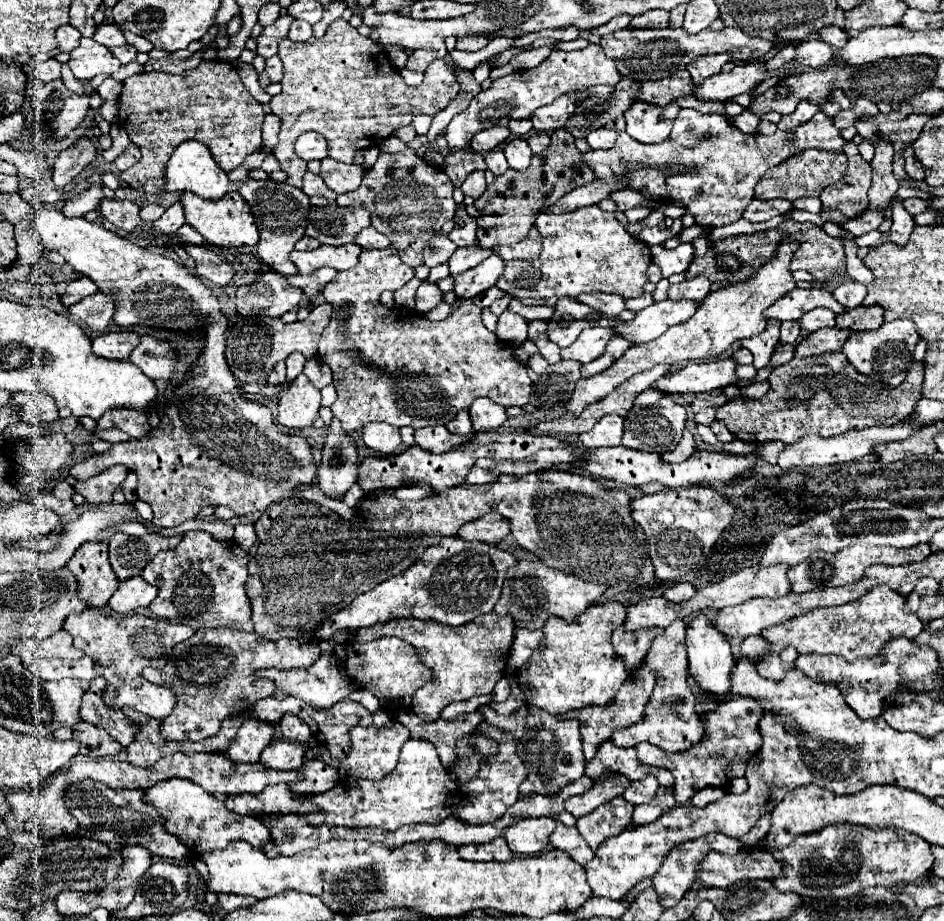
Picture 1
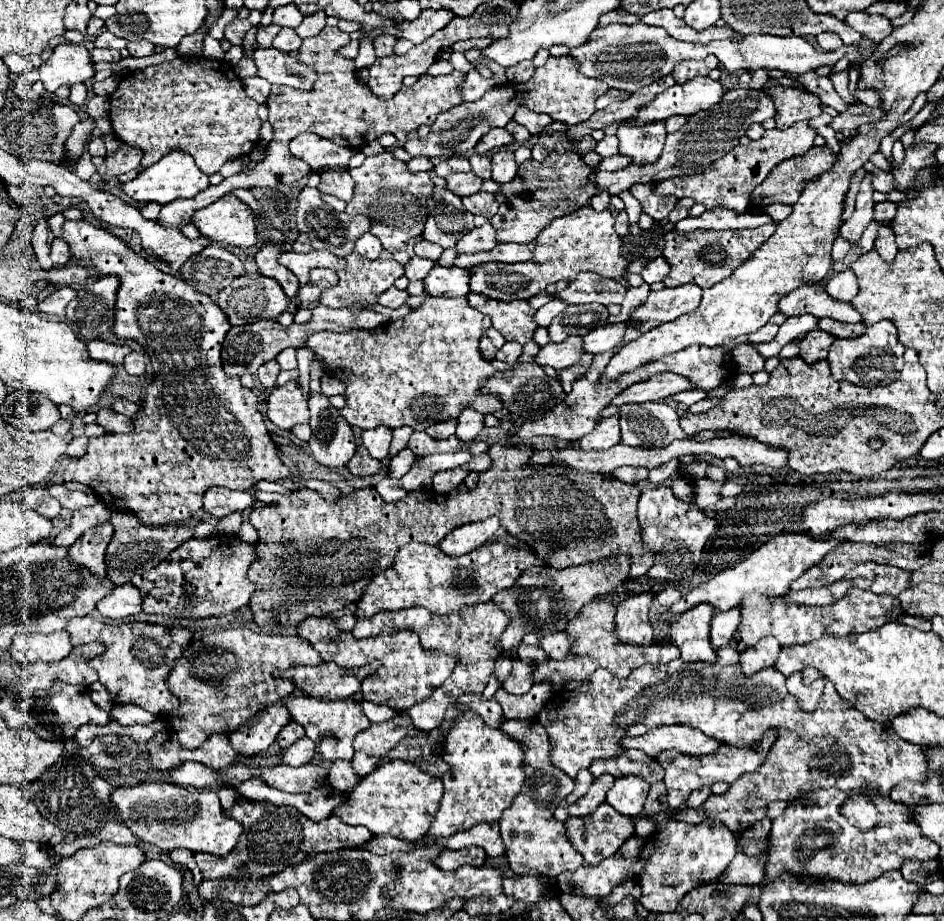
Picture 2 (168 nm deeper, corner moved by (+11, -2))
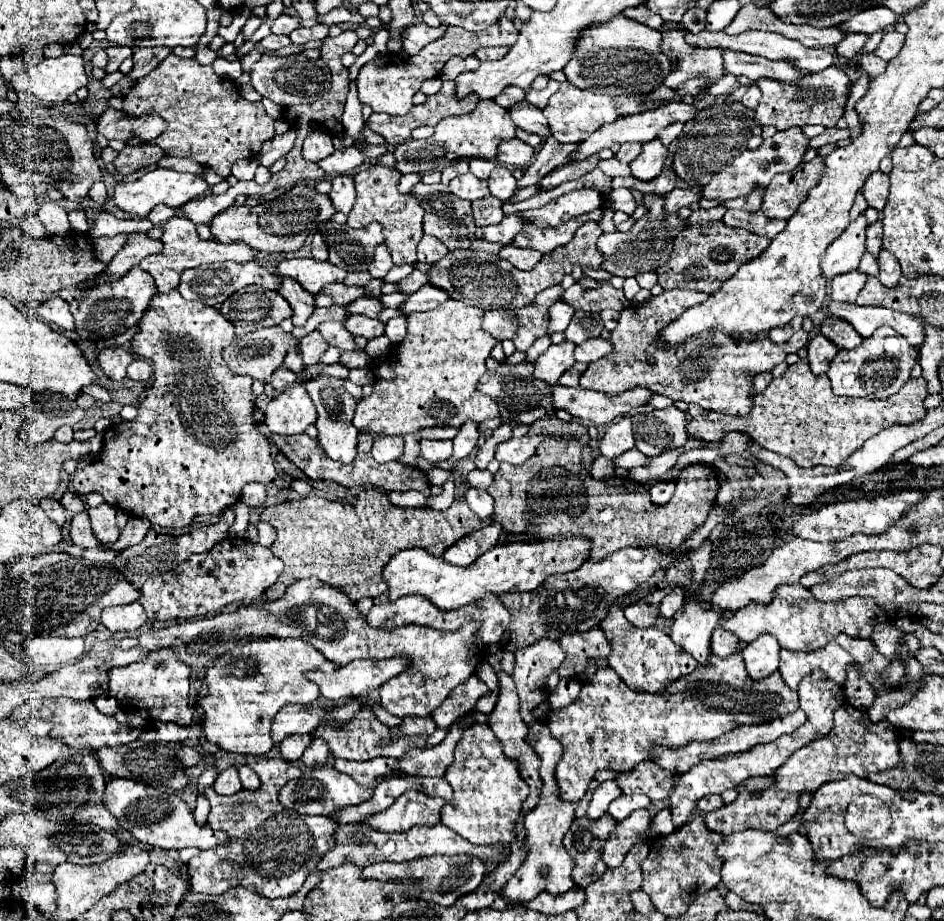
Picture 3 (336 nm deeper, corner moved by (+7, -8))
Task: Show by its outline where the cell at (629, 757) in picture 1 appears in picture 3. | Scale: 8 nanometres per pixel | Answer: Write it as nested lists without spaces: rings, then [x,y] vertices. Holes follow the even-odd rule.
[[[645,761],[645,763],[639,763],[629,773],[619,773],[617,785],[625,795],[643,793],[651,801],[663,801],[665,797],[669,797],[675,781],[671,771],[661,769],[657,763]]]

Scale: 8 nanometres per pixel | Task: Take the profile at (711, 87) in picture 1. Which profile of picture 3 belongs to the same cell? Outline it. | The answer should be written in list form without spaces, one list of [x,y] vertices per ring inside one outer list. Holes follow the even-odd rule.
[[[671,101],[671,103],[665,103],[663,107],[657,107],[657,109],[651,109],[651,111],[645,111],[645,113],[641,113],[641,115],[629,115],[629,117],[621,117],[621,119],[617,119],[617,121],[613,121],[613,123],[609,123],[609,125],[605,125],[605,127],[601,127],[601,129],[597,129],[587,141],[583,141],[583,143],[579,143],[579,147],[577,147],[577,151],[573,151],[571,153],[571,161],[583,161],[583,159],[587,159],[587,157],[591,157],[593,153],[599,153],[601,149],[605,149],[605,147],[611,147],[613,143],[627,143],[627,141],[639,141],[639,143],[647,143],[647,141],[651,141],[651,139],[655,139],[655,135],[661,131],[661,129],[665,129],[667,125],[671,125],[671,123],[675,123],[675,121],[681,121],[681,123],[687,123],[687,121],[691,121],[693,117],[695,117],[695,107],[693,105],[687,105],[687,103],[675,103],[675,101]]]

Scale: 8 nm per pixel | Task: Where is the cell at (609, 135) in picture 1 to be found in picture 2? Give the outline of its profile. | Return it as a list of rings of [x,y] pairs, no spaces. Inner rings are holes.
[[[603,137],[601,141],[597,141],[595,145],[595,153],[601,155],[601,157],[611,157],[615,153],[619,153],[619,143],[617,143],[617,137]]]

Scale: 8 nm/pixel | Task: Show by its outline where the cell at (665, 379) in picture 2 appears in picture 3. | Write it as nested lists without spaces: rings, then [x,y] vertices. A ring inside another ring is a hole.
[[[553,385],[553,409],[563,409],[573,417],[591,421],[595,425],[607,425],[615,417],[621,417],[635,407],[647,405],[651,395],[653,393],[643,387],[633,387],[621,395],[609,395],[583,387]]]

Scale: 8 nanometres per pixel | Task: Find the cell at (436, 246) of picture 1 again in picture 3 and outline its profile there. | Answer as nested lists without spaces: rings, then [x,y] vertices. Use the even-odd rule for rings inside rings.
[[[431,235],[421,237],[417,245],[417,257],[421,263],[437,263],[445,255],[447,255],[447,247],[439,239],[433,239]]]

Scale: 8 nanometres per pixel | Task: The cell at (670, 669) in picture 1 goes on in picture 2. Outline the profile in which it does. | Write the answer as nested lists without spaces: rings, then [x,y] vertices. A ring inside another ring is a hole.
[[[663,725],[663,727],[651,729],[645,735],[625,737],[621,745],[625,749],[627,747],[639,749],[649,757],[655,757],[659,751],[665,751],[665,749],[677,749],[685,755],[705,755],[705,753],[713,753],[719,747],[715,739],[687,725]]]

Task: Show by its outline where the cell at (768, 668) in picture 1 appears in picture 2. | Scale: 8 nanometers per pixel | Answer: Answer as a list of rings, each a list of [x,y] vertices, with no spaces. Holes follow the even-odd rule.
[[[765,637],[763,641],[759,641],[757,645],[753,647],[747,647],[743,653],[741,653],[741,667],[743,667],[743,673],[745,675],[753,675],[753,673],[759,673],[761,669],[767,669],[767,667],[773,667],[777,657],[781,653],[781,645],[777,639],[773,637]]]

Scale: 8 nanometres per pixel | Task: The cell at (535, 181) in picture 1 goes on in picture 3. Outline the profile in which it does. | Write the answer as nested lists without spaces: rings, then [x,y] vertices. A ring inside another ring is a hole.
[[[591,211],[587,215],[579,215],[569,219],[567,223],[561,223],[557,227],[549,227],[549,229],[539,229],[533,223],[527,223],[525,229],[521,233],[515,235],[513,243],[517,247],[529,247],[529,249],[537,249],[543,255],[549,255],[551,251],[555,251],[557,247],[569,243],[577,231],[577,227],[581,227],[587,221],[601,221],[603,211]]]

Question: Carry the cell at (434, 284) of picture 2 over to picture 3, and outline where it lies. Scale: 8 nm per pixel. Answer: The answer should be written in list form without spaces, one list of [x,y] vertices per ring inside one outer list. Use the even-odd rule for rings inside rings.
[[[423,285],[417,293],[409,295],[407,301],[399,307],[403,315],[411,315],[415,311],[431,311],[433,307],[445,303],[449,299],[449,295],[433,285]]]

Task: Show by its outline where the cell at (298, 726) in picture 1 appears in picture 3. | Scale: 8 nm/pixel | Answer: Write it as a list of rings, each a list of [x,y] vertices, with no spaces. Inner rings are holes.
[[[291,735],[285,737],[279,745],[283,759],[287,761],[299,761],[299,757],[303,755],[303,751],[309,747],[311,743],[311,735]]]

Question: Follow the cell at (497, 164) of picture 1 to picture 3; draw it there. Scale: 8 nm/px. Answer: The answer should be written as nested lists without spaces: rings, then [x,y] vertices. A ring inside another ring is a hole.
[[[473,159],[469,161],[471,173],[479,179],[489,179],[489,173],[493,171],[493,167],[497,165],[497,161],[487,161],[487,159]]]

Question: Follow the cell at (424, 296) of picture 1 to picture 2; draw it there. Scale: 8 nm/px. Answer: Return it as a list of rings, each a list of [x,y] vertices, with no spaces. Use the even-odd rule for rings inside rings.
[[[395,287],[387,289],[381,297],[379,297],[379,303],[385,305],[385,307],[391,307],[391,309],[397,309],[401,305],[407,305],[407,299],[409,299],[409,293],[407,291],[399,291]]]

